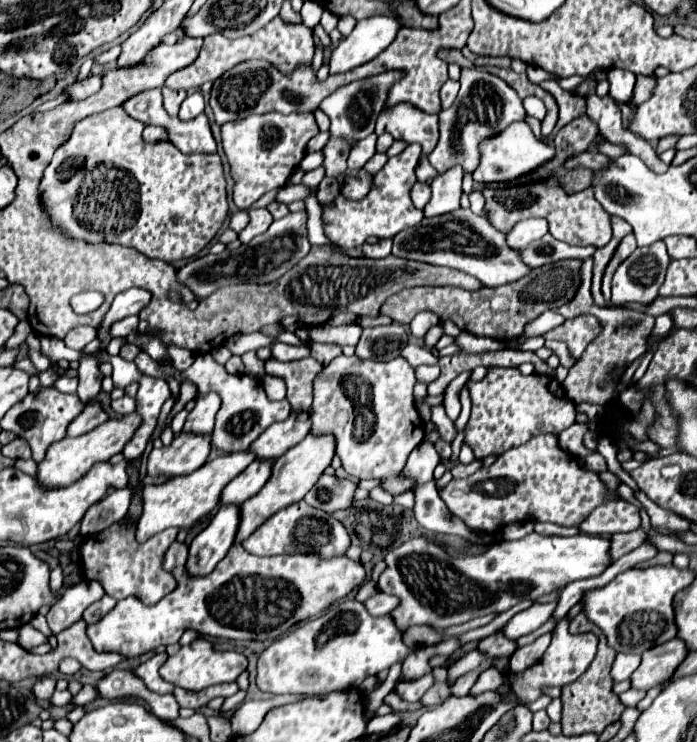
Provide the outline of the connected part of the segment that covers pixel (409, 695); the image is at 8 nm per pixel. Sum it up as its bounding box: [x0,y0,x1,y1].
[396,673,434,701]

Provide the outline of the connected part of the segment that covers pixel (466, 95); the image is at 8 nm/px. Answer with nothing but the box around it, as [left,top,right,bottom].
[428,67,526,173]

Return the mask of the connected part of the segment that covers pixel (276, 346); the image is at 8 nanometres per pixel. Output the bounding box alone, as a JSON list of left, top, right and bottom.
[270,341,310,361]

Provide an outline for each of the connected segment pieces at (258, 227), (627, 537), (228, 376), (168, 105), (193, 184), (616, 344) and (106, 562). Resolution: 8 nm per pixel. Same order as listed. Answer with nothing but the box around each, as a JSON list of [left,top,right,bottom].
[[238,209,272,243],[612,509,652,559],[134,353,290,453],[162,87,186,117],[38,107,228,263],[554,257,654,405],[80,521,176,603]]

